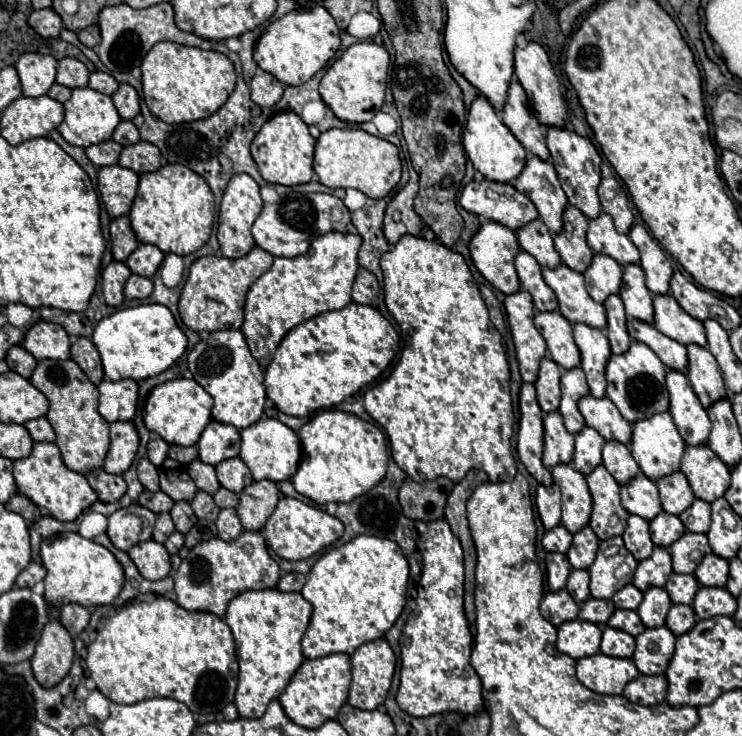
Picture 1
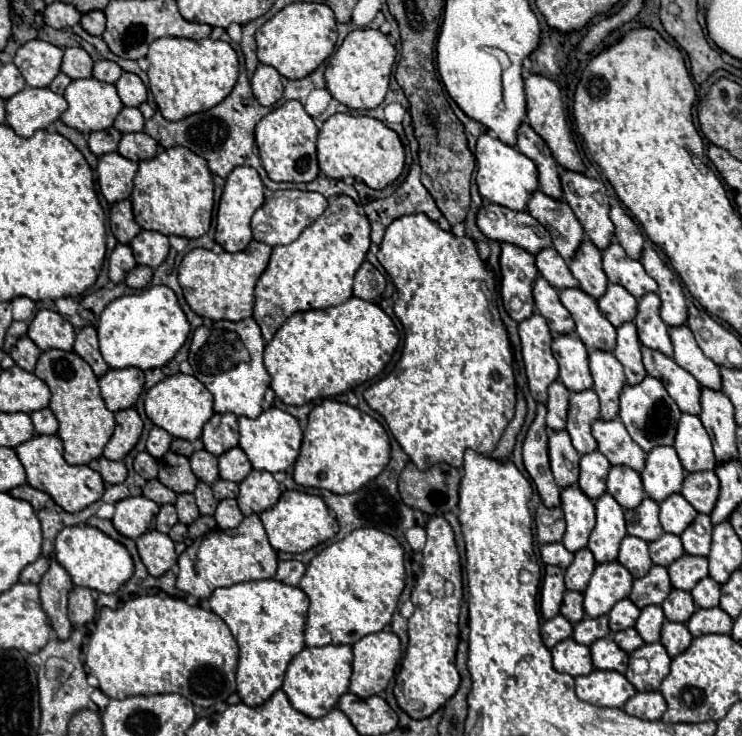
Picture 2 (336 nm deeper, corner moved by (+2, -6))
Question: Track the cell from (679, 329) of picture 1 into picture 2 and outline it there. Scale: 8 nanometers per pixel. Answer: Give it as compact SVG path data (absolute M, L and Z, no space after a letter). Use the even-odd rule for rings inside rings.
M681 325L677 329L669 329L669 335L675 347L675 355L673 355L675 363L685 371L689 371L701 383L701 387L719 391L721 389L719 367L709 357L703 355L699 345L695 343L691 329L687 325Z

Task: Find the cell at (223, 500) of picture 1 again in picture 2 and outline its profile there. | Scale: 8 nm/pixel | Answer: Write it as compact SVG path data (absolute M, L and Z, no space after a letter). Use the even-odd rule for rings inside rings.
M219 479L213 483L213 495L215 499L235 499L239 493L239 485L233 483L233 481L225 481L225 479Z

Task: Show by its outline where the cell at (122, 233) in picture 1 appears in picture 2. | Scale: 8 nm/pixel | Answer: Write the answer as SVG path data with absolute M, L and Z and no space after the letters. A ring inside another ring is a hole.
M123 199L113 203L111 207L111 215L109 215L109 223L111 223L111 231L117 237L119 243L131 243L131 239L141 231L141 227L137 225L133 211L131 211L131 201Z

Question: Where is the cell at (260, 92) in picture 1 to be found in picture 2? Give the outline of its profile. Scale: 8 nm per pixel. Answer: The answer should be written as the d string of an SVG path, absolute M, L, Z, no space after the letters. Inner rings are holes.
M259 65L257 67L257 71L251 79L251 87L253 87L253 95L257 97L257 101L265 107L275 105L283 95L281 75L271 65Z

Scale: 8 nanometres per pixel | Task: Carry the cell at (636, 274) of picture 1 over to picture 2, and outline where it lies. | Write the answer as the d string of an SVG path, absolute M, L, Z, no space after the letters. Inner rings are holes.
M647 293L639 299L639 313L635 317L639 341L655 351L661 351L663 355L673 355L673 345L669 339L669 327L659 317L661 301L655 293Z

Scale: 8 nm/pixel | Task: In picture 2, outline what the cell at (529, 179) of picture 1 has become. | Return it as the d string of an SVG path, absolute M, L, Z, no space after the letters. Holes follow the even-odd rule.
M535 191L529 205L529 215L533 215L553 237L553 247L565 261L571 261L583 241L583 229L573 211L565 201L547 197L541 191Z

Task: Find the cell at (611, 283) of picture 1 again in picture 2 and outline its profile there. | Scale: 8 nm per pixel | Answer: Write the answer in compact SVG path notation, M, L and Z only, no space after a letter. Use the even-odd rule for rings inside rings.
M609 285L605 295L599 299L599 309L611 321L613 327L619 327L627 321L633 321L637 315L637 299L621 285Z

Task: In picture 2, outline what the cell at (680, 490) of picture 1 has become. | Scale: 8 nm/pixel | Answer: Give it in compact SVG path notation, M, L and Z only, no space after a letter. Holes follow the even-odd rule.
M671 495L661 505L661 525L667 533L681 535L697 517L697 511L683 499L683 495Z

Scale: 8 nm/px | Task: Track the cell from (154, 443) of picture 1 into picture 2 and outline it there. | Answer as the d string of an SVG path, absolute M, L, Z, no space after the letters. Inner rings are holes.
M153 427L153 429L149 431L149 437L147 437L147 451L149 451L155 459L159 459L159 457L163 457L163 455L169 451L171 439L173 439L173 437L171 437L165 429Z

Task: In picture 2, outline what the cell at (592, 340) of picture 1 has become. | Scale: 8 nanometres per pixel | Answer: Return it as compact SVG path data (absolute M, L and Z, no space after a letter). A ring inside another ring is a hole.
M591 349L589 351L589 365L593 375L593 389L601 401L601 417L605 421L617 417L617 397L625 385L623 365L615 359L613 353Z

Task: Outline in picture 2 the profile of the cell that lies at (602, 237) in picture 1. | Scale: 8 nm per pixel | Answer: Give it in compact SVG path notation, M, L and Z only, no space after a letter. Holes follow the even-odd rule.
M611 243L603 249L603 269L609 283L623 285L635 299L657 291L657 283L645 273L643 265L629 259L619 243Z

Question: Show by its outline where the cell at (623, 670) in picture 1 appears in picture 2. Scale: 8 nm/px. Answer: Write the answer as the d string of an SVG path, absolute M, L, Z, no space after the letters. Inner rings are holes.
M591 671L575 679L575 693L581 701L599 707L623 707L637 691L617 671Z

